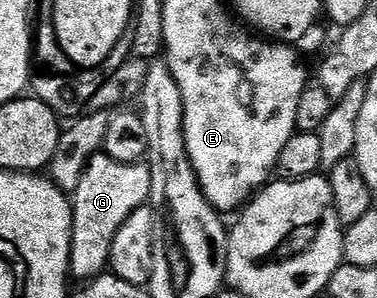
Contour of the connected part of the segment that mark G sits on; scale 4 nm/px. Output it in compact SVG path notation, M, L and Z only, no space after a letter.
M97 154L90 158L82 174L82 182L78 182L75 192L71 193L72 201L72 241L70 242L70 272L80 282L96 279L108 268L110 246L114 246L114 234L122 227L122 222L130 218L134 210L145 207L150 201L150 170L147 163L123 164L114 162L114 158Z

